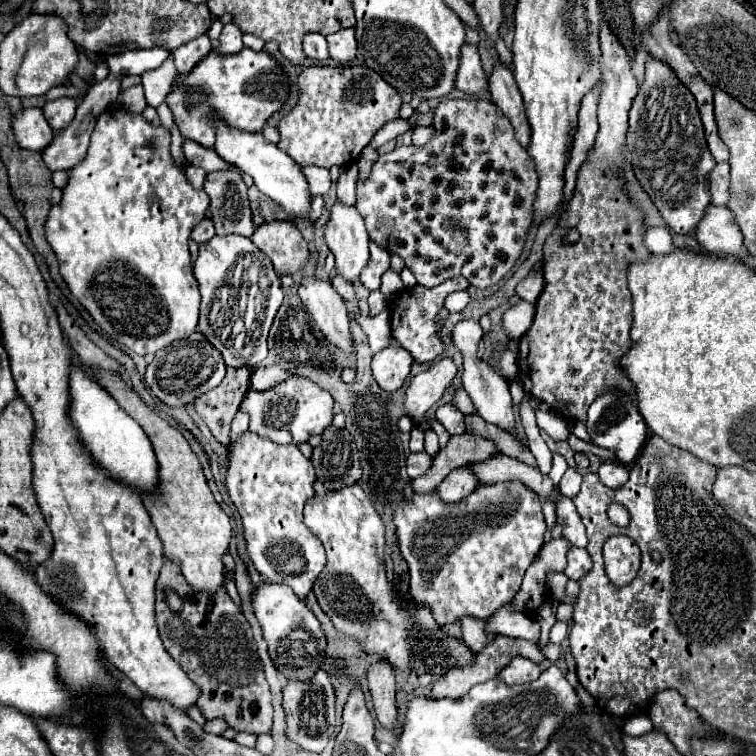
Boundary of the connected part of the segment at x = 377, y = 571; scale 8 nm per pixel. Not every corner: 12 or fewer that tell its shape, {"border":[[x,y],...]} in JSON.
{"border":[[359,484],[305,502],[313,592],[395,670],[441,676],[465,644],[389,592],[385,528]]}

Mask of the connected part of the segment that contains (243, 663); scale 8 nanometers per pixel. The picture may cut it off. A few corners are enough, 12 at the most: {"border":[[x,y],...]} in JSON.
{"border":[[165,560],[155,618],[199,686],[197,708],[265,734],[271,692],[225,588],[195,592]]}

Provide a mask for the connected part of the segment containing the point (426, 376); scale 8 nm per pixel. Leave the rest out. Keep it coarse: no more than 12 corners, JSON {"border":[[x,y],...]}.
{"border":[[439,358],[413,376],[405,414],[423,420],[453,384],[457,366]]}

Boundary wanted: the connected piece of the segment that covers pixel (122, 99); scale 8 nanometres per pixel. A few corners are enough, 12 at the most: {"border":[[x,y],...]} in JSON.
{"border":[[141,86],[123,90],[117,102],[129,112],[143,112],[147,102]]}

